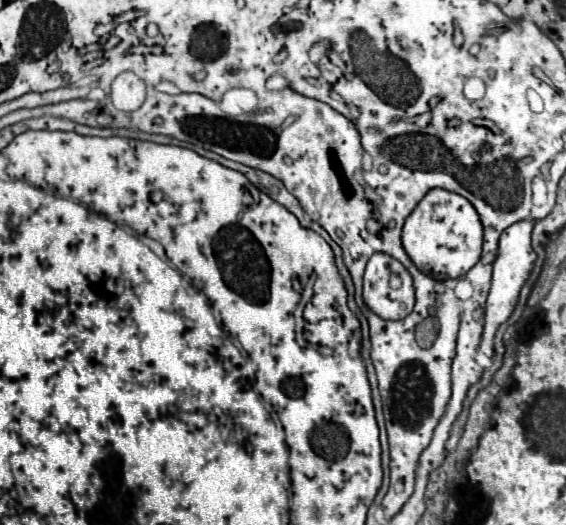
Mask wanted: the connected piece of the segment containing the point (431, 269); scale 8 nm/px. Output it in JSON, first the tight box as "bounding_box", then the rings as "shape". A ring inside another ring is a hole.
{"bounding_box":[402,188,484,280],"shape":[[[434,188],[430,190],[406,218],[402,228],[402,244],[416,268],[434,280],[464,276],[482,254],[484,228],[476,208],[460,194]]]}

